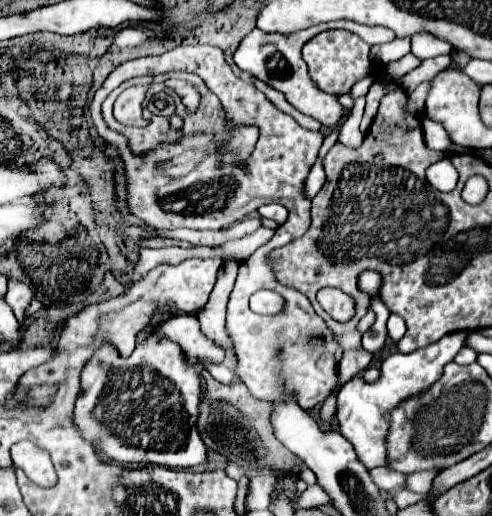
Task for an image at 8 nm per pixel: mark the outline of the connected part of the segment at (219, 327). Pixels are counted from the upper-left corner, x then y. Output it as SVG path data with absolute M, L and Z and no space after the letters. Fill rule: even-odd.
M225 262L219 270L217 284L209 296L209 304L205 304L203 312L197 314L203 334L227 352L227 360L233 364L233 368L237 368L237 360L235 360L235 348L231 344L231 336L227 336L225 312L227 312L229 294L235 284L235 276L237 276L237 262Z

